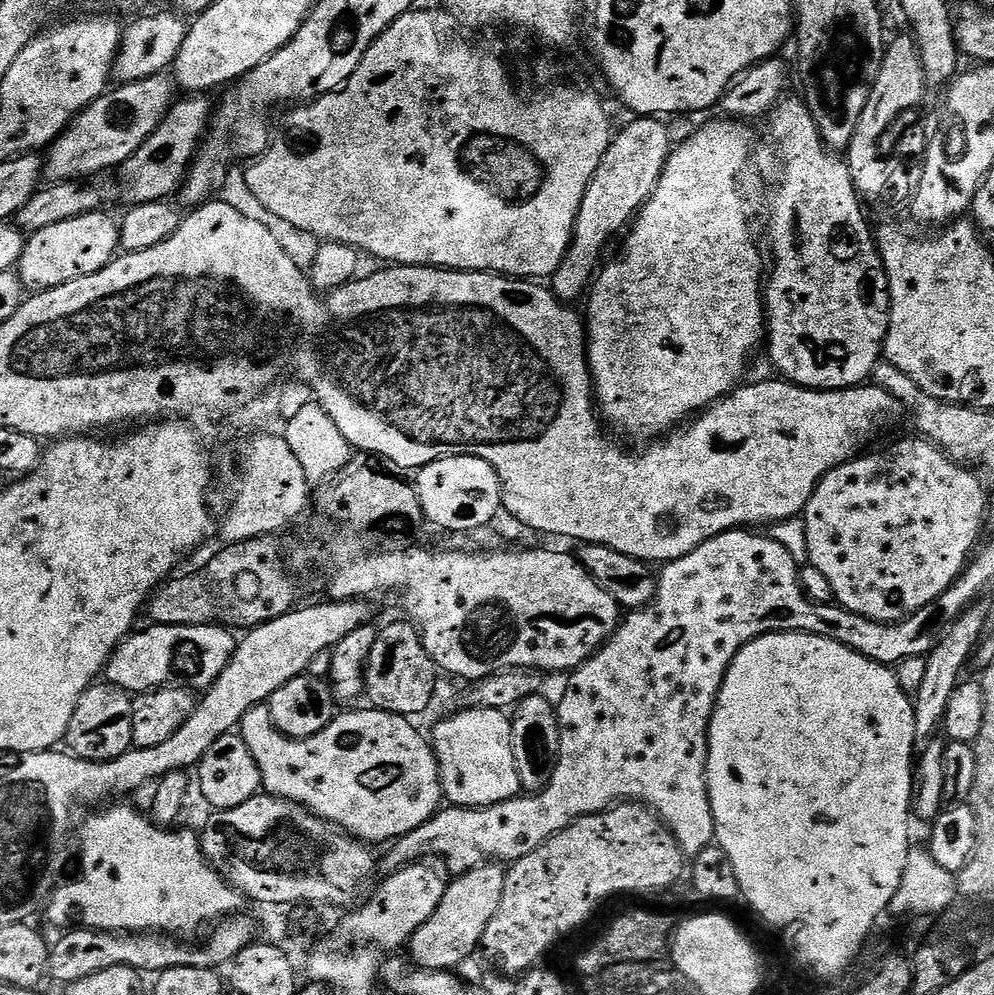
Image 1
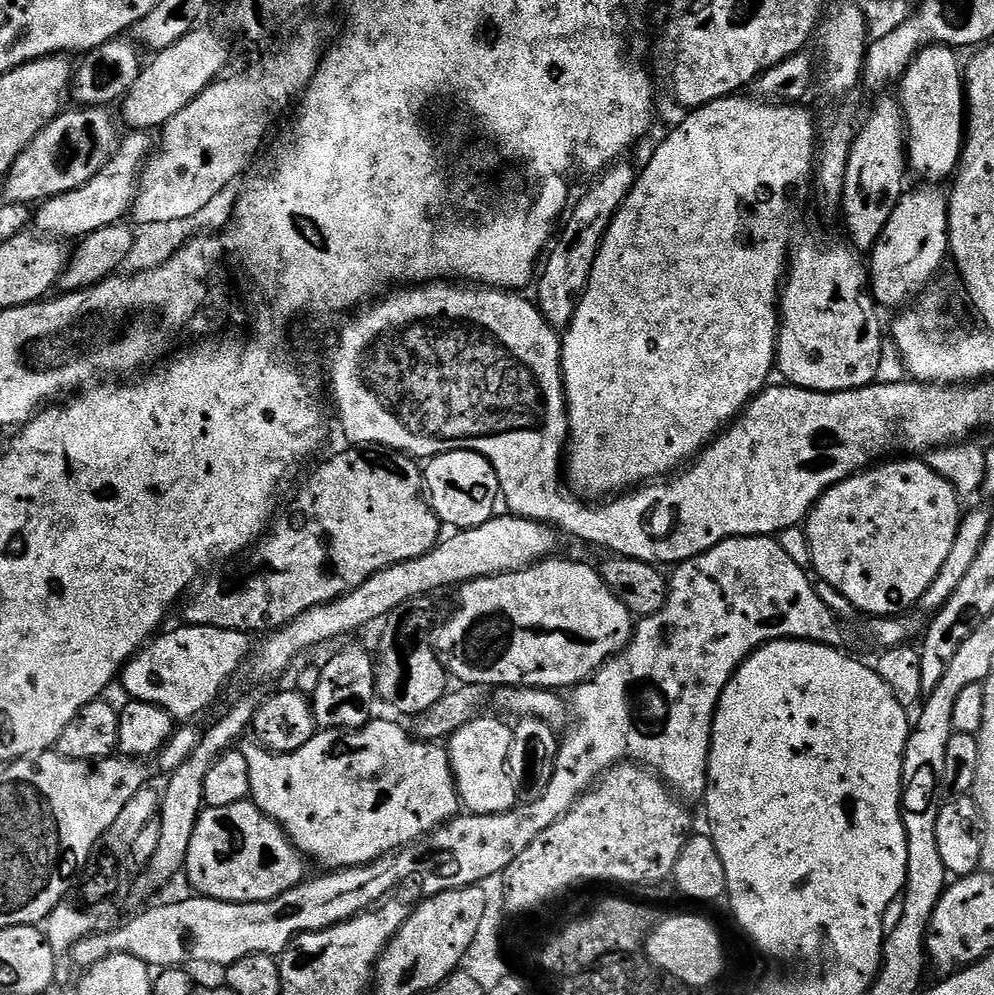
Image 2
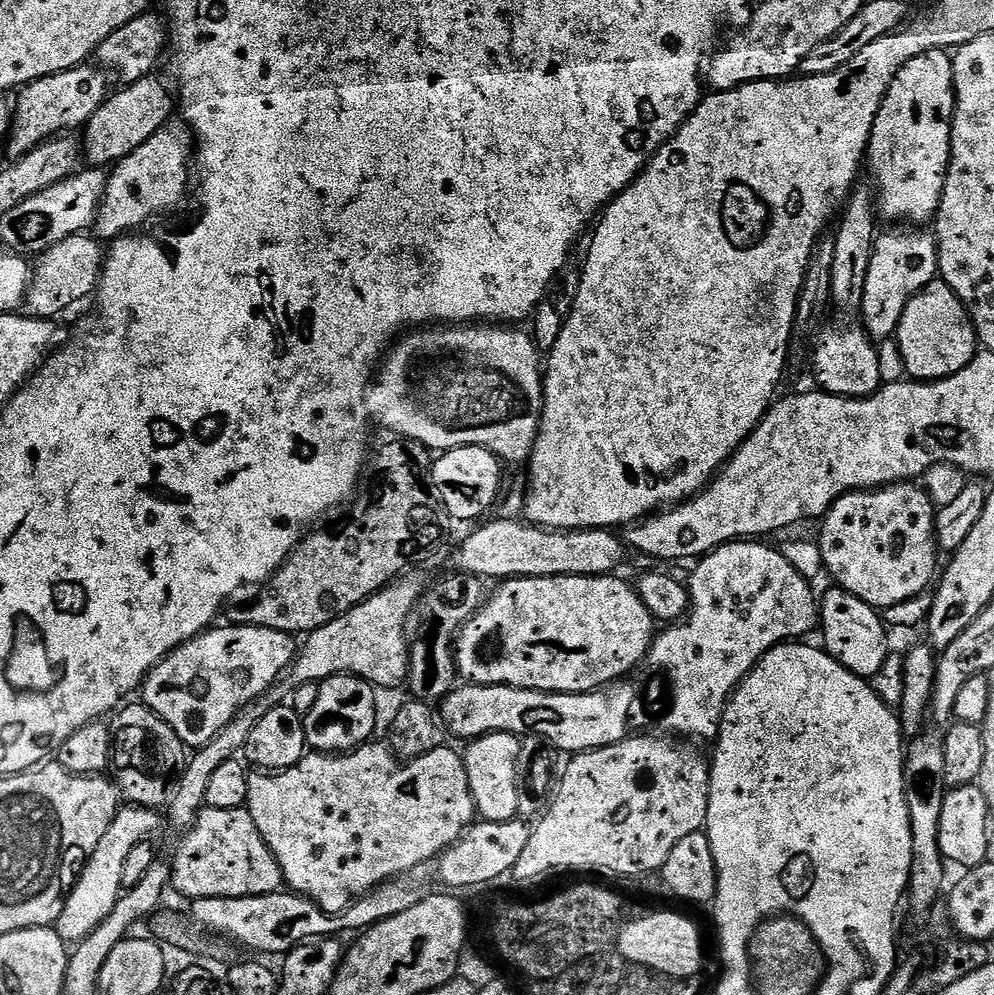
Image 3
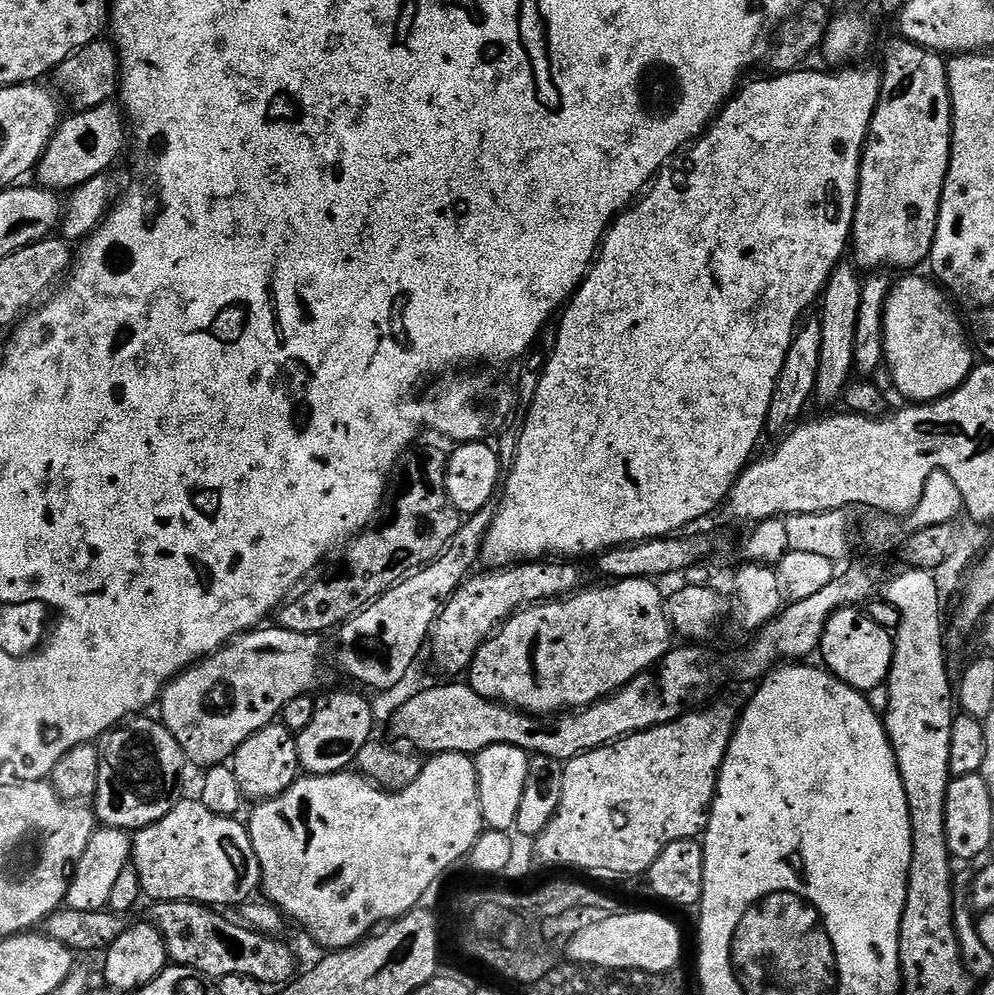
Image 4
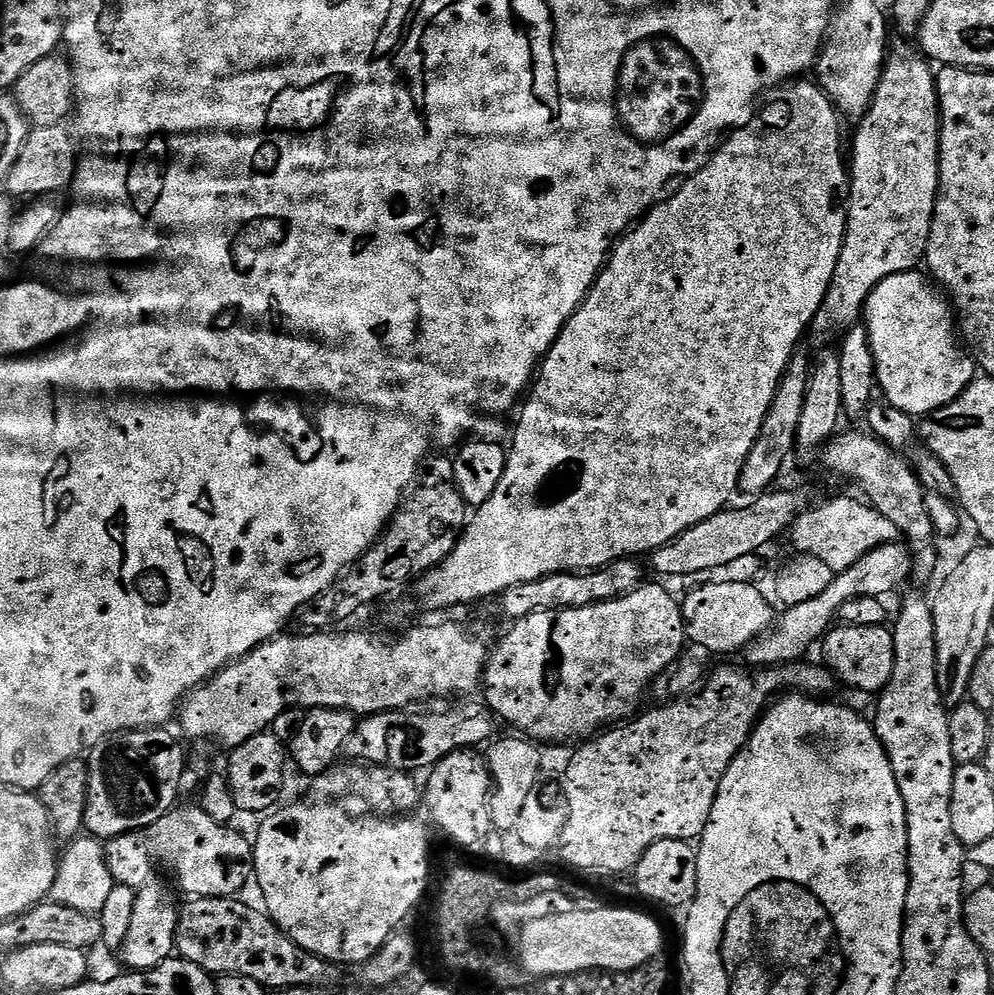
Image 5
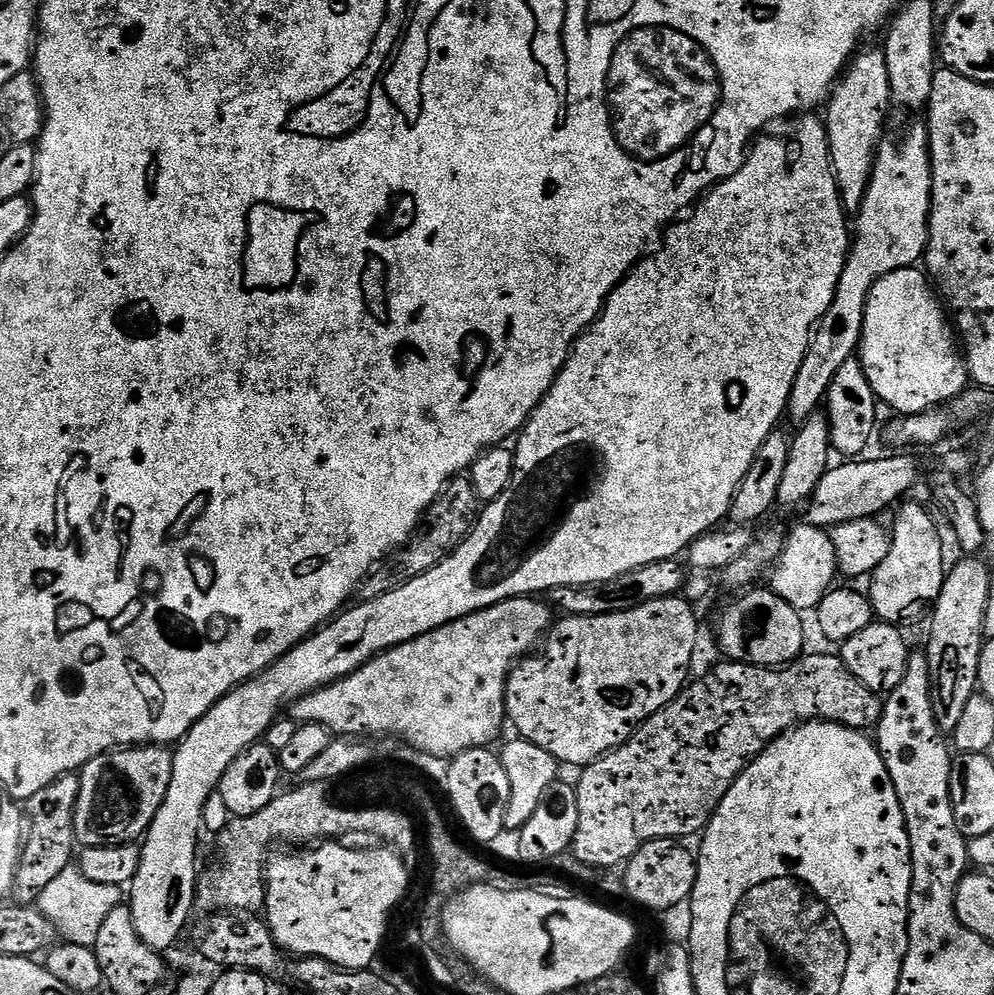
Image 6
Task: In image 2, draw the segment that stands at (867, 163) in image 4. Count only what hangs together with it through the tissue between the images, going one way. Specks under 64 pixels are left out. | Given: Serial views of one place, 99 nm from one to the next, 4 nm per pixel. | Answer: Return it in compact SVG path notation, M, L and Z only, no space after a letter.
M934 44L930 48L924 48L914 59L912 64L904 71L899 81L900 96L898 103L904 112L906 125L906 155L909 169L914 173L921 172L929 176L929 181L944 182L944 180L957 171L960 157L964 151L964 138L966 135L966 89L964 87L964 72L962 60L958 57L957 49L949 48L942 44Z

